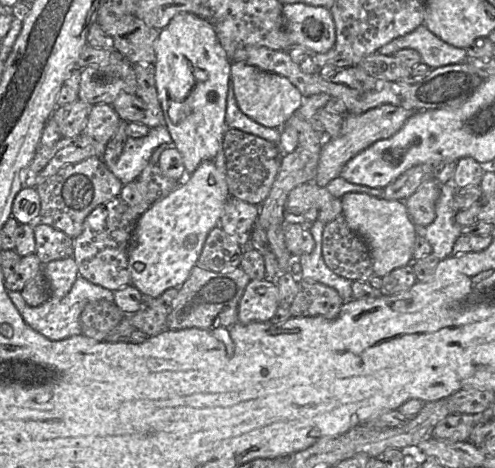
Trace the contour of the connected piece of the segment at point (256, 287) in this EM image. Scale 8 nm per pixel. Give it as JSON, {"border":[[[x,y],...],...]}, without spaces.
{"border":[[[251,280],[238,304],[241,324],[270,321],[279,307],[279,289],[275,280]]]}

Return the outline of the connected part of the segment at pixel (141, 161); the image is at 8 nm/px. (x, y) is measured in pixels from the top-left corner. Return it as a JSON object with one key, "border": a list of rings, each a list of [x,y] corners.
{"border":[[[165,125],[150,128],[149,133],[141,138],[128,137],[120,156],[114,163],[108,164],[108,168],[125,185],[136,179],[145,169],[154,150],[167,143],[173,143],[173,140]]]}

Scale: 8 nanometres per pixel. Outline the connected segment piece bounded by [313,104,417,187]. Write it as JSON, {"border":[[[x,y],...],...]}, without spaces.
{"border":[[[383,104],[359,115],[345,115],[341,134],[337,138],[326,141],[322,146],[314,183],[319,187],[326,187],[330,181],[340,176],[349,160],[375,142],[396,134],[416,112],[391,104]]]}

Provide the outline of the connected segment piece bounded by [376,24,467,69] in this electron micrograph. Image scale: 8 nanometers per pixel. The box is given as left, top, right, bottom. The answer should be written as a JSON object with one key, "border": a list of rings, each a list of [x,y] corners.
{"border":[[[423,24],[412,32],[381,46],[376,52],[392,56],[403,49],[416,50],[421,56],[422,63],[431,69],[462,63],[467,58],[465,48],[456,48],[447,44]]]}

